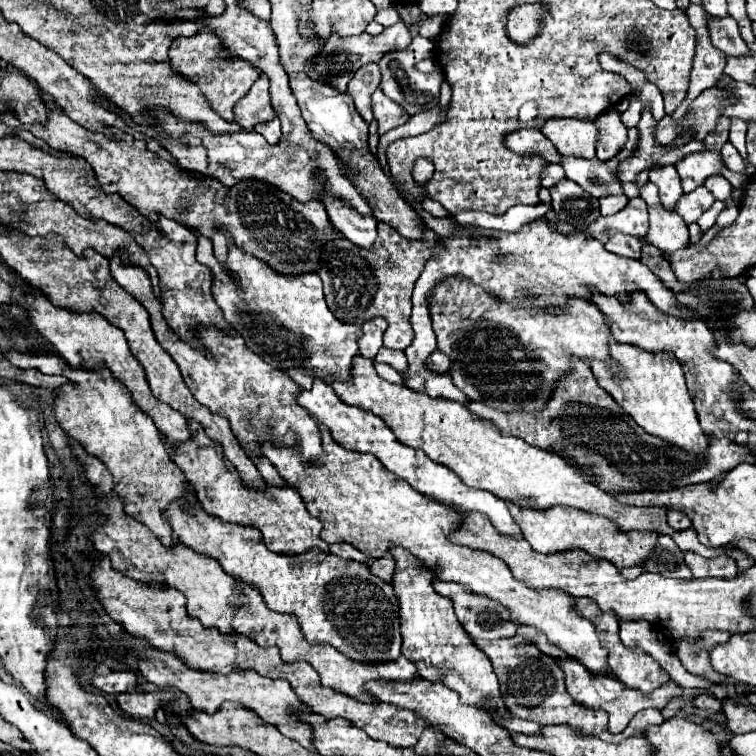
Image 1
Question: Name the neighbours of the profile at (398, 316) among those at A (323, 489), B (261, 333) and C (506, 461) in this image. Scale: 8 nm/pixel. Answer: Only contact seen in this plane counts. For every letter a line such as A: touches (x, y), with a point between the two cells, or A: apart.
A: apart
B: touches (328, 305)
C: apart

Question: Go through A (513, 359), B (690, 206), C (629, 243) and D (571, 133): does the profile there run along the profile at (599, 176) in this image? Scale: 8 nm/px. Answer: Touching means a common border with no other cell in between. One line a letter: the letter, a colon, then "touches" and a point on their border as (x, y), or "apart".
A: apart
B: apart
C: apart
D: touches (578, 156)

